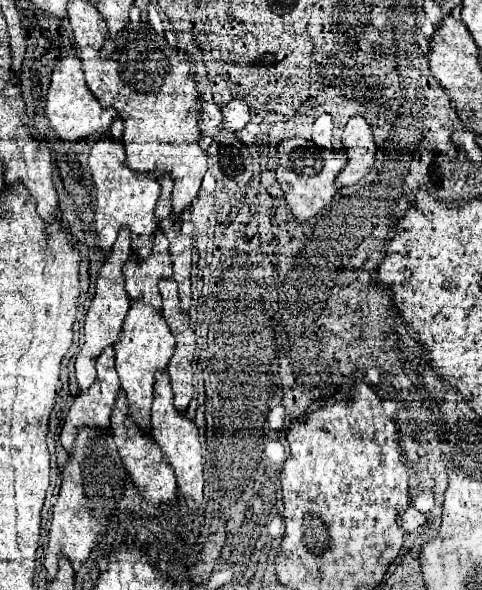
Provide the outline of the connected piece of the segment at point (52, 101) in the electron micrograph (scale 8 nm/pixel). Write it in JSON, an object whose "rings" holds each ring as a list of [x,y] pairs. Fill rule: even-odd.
{"rings":[[[66,56],[56,62],[56,68],[52,72],[52,82],[48,88],[46,116],[50,120],[52,130],[58,134],[58,138],[62,138],[66,142],[76,142],[76,140],[86,138],[94,132],[108,132],[110,124],[116,120],[118,114],[114,108],[104,108],[98,102],[98,98],[88,90],[80,58]]]}

